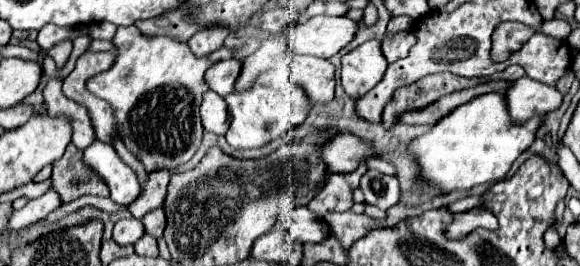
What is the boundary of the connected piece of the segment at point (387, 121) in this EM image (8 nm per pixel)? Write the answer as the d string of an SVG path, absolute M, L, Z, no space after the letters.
M448 71L426 75L426 77L418 79L416 83L400 87L400 89L394 91L392 99L384 107L382 123L386 127L392 127L400 113L404 113L408 109L426 107L428 103L434 103L436 99L440 99L442 95L448 95L448 93L452 93L450 91L450 73Z

